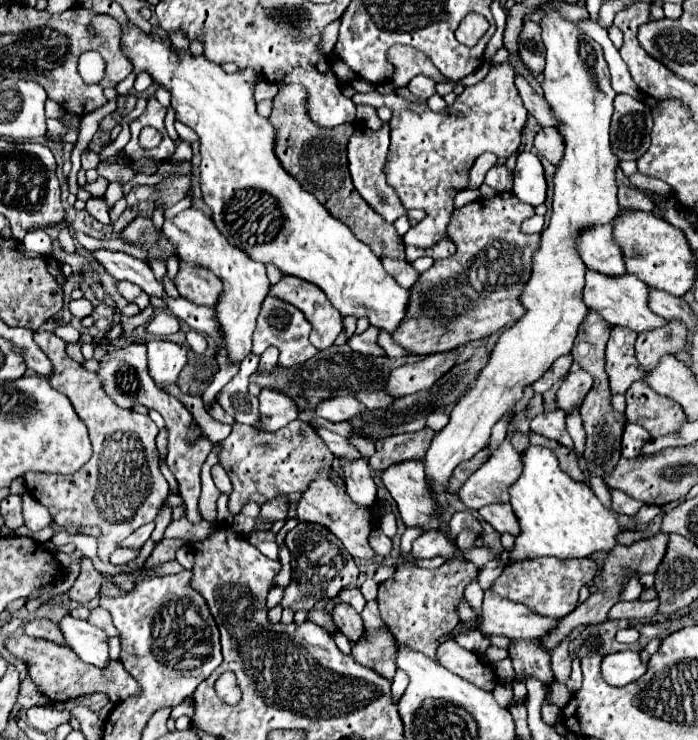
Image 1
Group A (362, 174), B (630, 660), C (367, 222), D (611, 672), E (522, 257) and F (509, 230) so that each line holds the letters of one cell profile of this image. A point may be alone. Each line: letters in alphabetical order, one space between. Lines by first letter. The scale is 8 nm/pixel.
A
B D
C
E F

